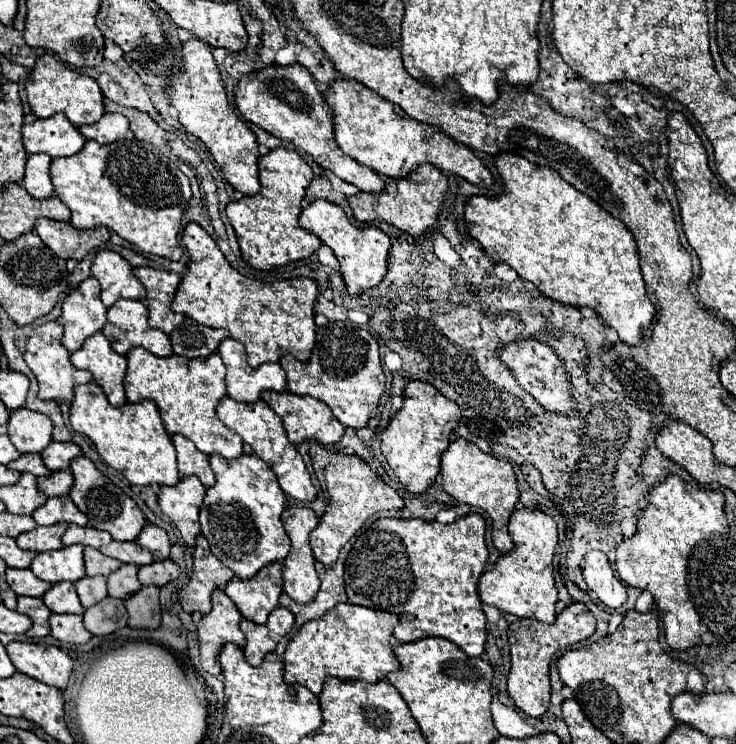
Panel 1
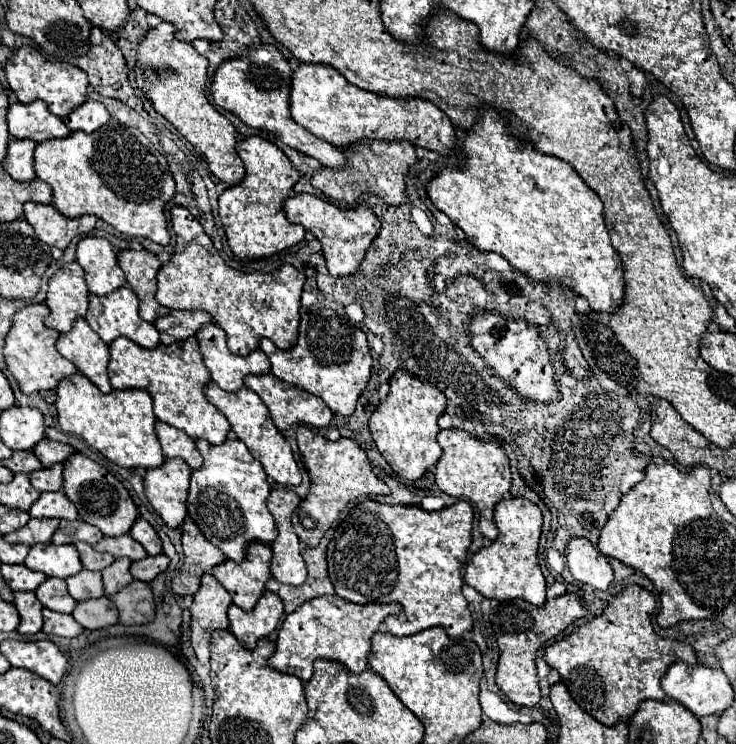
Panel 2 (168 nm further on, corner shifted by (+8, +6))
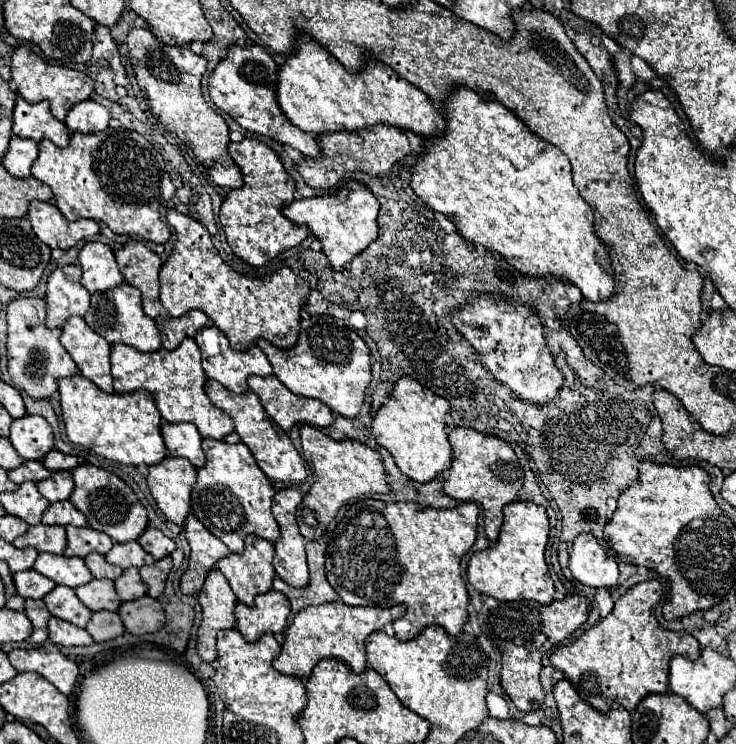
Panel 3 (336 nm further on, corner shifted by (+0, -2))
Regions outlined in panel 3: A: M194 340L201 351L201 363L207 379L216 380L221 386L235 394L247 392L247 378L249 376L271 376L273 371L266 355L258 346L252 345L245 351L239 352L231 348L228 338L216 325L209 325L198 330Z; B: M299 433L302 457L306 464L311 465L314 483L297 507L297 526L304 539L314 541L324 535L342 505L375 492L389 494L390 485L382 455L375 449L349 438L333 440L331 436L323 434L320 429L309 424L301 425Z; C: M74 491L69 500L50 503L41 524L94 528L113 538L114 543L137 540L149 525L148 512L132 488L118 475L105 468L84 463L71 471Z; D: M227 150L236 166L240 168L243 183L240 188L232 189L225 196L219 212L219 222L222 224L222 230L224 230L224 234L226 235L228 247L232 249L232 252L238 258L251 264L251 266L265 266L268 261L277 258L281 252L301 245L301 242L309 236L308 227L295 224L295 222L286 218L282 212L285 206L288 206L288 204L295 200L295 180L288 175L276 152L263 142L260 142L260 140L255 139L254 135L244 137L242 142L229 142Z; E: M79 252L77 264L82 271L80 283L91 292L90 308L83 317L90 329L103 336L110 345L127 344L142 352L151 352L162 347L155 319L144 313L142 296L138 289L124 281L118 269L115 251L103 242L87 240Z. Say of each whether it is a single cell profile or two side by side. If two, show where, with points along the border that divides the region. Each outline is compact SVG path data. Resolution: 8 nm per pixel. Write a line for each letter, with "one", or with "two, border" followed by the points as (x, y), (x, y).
A: one
B: one
C: two, border (69, 500), (85, 517), (87, 524)
D: one
E: two, border (123, 281), (114, 287), (91, 293)

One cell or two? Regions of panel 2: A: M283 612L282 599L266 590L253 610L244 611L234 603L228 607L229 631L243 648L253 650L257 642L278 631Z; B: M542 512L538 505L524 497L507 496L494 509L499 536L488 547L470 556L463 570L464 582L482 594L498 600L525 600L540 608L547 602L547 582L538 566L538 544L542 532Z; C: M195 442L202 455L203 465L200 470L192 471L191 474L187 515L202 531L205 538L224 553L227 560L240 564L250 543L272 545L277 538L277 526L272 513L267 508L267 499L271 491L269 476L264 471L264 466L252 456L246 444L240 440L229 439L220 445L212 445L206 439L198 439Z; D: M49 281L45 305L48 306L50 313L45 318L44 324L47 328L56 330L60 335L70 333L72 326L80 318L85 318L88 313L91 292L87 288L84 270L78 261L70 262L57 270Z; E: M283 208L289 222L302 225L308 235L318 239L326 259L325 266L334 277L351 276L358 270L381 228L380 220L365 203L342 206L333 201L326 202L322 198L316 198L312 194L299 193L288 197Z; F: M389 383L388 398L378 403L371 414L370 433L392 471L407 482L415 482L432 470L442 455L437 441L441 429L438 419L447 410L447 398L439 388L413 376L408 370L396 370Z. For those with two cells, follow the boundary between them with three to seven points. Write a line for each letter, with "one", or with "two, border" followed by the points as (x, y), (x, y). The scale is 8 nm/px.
A: one
B: one
C: one
D: one
E: one
F: one

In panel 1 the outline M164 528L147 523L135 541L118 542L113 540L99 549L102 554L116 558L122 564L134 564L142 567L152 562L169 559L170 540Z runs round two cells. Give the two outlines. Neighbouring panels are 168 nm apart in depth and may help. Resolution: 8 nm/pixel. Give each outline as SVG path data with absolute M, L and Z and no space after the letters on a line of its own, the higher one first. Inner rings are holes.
M147 523L135 541L139 546L147 548L156 562L161 562L161 560L169 559L171 553L170 540L166 533L164 528Z
M113 540L110 544L104 545L99 551L105 556L116 558L122 564L134 564L138 567L155 561L152 553L147 548L139 546L136 541L118 542Z

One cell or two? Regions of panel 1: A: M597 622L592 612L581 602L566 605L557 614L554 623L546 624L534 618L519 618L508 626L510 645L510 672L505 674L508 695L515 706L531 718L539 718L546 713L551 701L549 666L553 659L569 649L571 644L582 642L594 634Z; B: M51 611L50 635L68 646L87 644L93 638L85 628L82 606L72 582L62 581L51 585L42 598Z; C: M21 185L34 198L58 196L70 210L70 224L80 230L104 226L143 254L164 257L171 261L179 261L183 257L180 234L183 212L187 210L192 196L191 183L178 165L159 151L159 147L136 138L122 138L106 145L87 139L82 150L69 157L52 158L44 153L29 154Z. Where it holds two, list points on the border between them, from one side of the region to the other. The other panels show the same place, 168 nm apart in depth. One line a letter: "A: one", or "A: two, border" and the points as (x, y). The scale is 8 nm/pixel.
A: one
B: two, border (51, 613), (74, 613), (81, 615)
C: two, border (53, 158), (49, 163), (48, 172), (55, 194)

